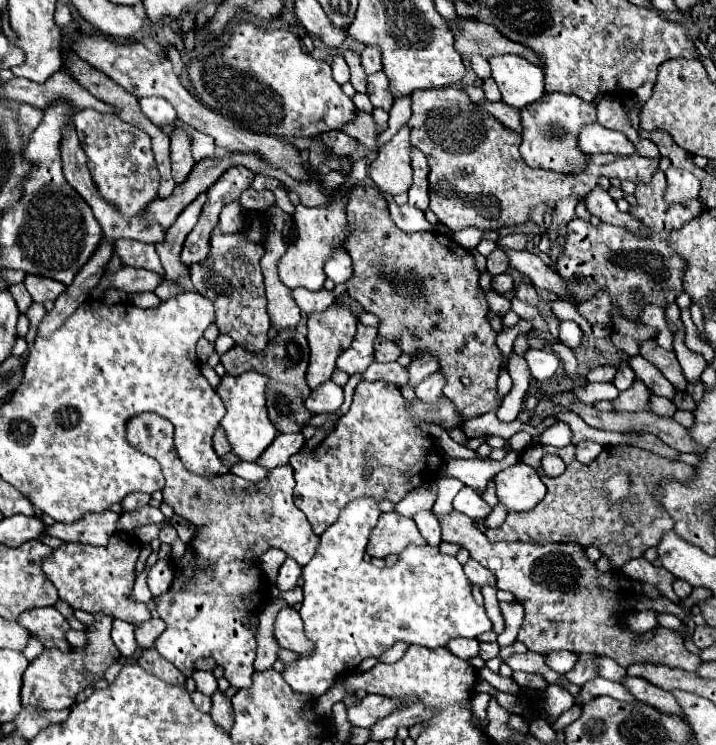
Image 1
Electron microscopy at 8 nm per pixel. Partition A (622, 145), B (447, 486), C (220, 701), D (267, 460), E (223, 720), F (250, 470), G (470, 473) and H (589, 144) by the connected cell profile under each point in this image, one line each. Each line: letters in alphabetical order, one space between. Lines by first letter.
A H
B
C E
D
F
G

